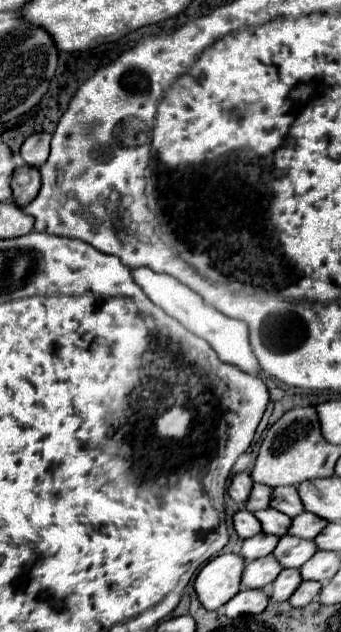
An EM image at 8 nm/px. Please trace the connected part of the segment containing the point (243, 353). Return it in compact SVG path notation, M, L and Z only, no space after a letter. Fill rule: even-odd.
M135 268L133 278L143 288L143 292L147 294L147 298L153 304L163 308L169 316L179 320L193 334L207 340L211 344L211 348L217 352L221 362L235 364L237 368L241 368L247 374L259 374L261 372L261 366L257 364L257 358L255 358L255 354L251 350L251 344L249 344L249 328L243 320L235 320L235 318L229 318L229 316L221 314L217 308L205 304L203 298L197 292L193 292L191 288L187 288L185 284L181 284L179 280L175 280L169 274L157 274L149 268Z

